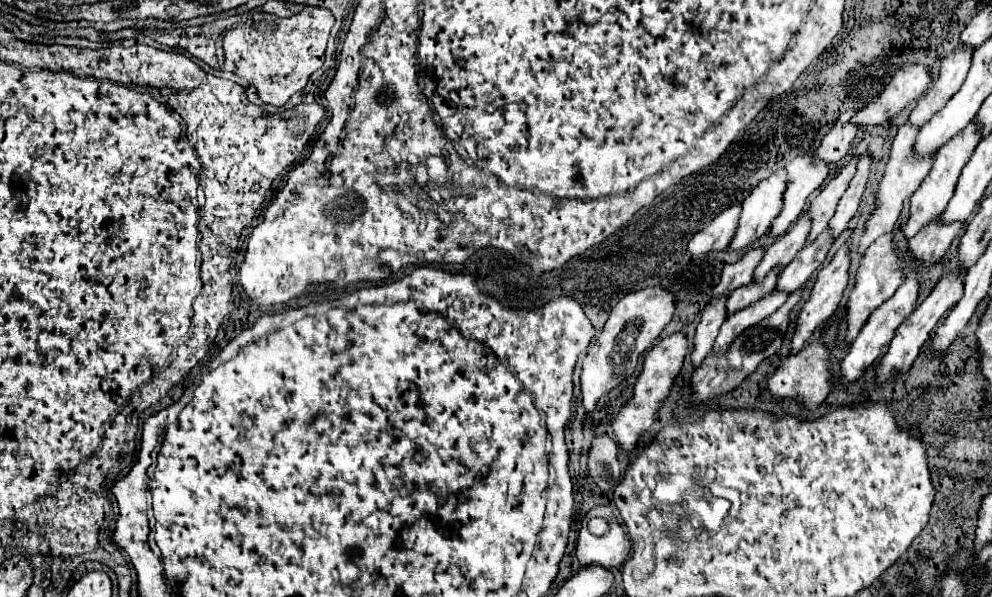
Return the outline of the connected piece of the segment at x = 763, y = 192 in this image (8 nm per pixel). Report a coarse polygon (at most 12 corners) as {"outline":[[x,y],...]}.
{"outline":[[786,169],[760,181],[742,203],[730,249],[744,251],[780,215]]}

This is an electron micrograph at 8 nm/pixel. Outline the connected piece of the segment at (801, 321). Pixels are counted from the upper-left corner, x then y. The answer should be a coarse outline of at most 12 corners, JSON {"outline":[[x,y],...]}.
{"outline":[[850,243],[818,273],[792,351],[836,311],[850,281]]}

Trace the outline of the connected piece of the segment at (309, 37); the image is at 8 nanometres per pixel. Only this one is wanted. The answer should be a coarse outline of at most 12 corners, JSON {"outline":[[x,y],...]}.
{"outline":[[236,15],[198,59],[282,107],[322,67],[334,15]]}

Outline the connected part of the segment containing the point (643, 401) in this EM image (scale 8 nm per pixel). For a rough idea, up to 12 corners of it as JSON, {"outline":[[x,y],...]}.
{"outline":[[684,331],[646,351],[612,425],[630,453],[654,423],[688,351]]}

